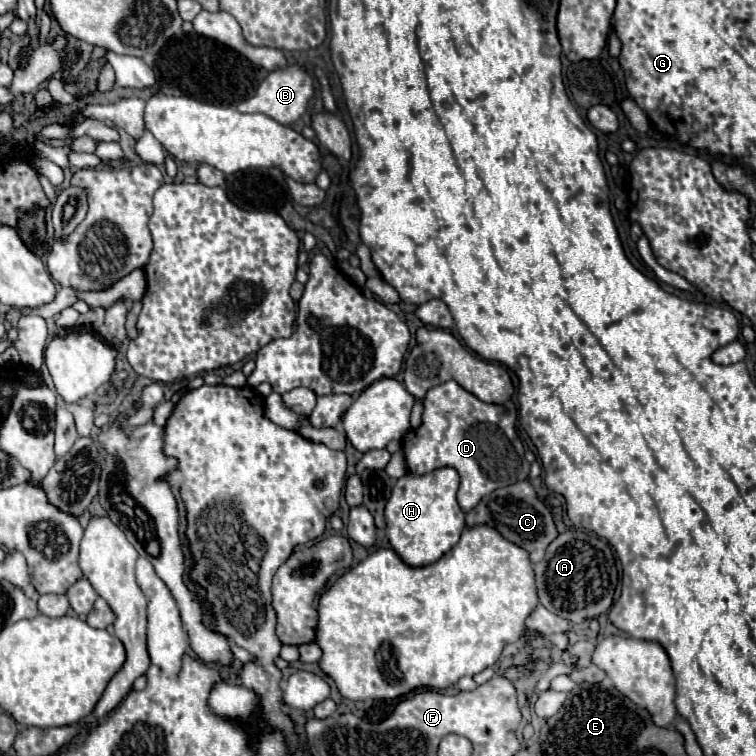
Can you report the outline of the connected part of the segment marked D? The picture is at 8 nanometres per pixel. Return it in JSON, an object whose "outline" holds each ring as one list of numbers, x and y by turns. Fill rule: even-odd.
{"outline":[[447,381,427,391,423,407,423,423,403,435,407,471,413,475,425,475,439,467,453,467,461,477,457,501,463,513,469,513,495,489,529,477,529,463,523,457,523,445,515,431,517,409,513,401,503,405,483,403,459,383]]}

